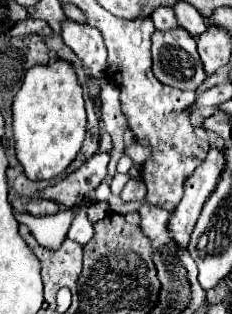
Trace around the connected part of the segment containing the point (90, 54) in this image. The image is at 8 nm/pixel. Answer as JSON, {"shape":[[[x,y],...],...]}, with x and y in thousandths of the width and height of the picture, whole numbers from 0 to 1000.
{"shape":[[[289,61],[263,73],[263,118],[280,143],[306,150],[306,162],[392,226],[401,252],[453,245],[453,201],[461,201],[453,143],[435,137],[435,105],[409,86]]]}

